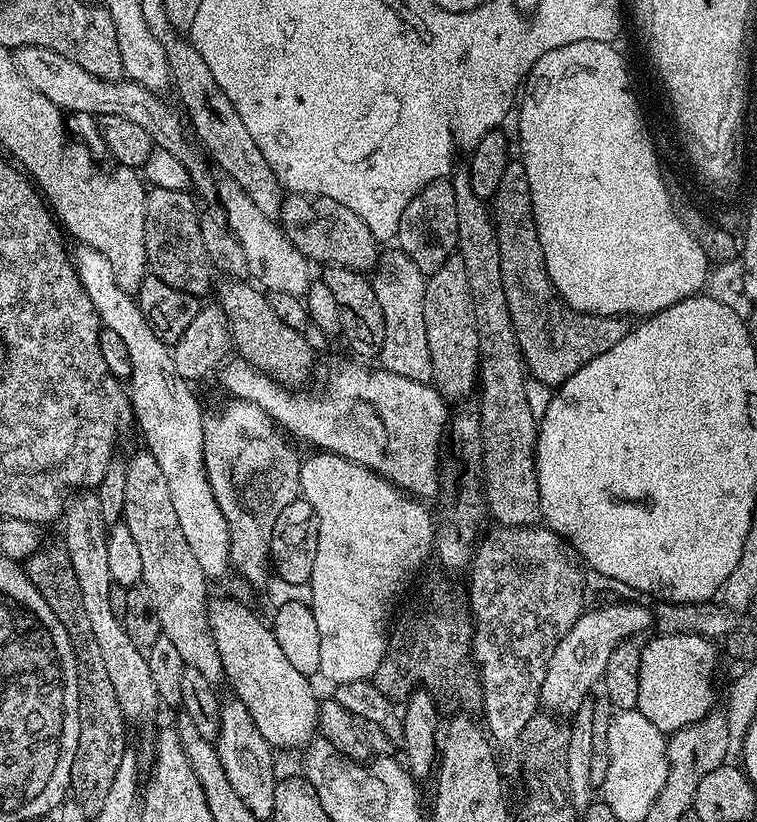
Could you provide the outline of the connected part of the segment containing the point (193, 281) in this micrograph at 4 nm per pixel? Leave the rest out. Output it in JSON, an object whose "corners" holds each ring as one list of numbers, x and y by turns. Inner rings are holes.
{"corners":[[149,187,147,193,146,258,149,273,162,278,166,286,174,286,174,290,204,298,212,288,214,269,199,230,202,212,200,208,196,209,197,197,191,191,162,190,154,187]]}

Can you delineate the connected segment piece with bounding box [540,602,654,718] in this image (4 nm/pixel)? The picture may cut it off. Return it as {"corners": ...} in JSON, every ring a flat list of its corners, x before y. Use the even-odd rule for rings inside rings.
{"corners":[[614,602,606,608,581,612,574,626,558,642,550,662,546,666,546,678,540,691,541,705,557,718,571,718,589,699,588,691,604,678,606,662,618,642,639,637,653,627,653,611,643,608,639,602],[548,707,548,708,547,708],[565,716,565,717,564,717]]}

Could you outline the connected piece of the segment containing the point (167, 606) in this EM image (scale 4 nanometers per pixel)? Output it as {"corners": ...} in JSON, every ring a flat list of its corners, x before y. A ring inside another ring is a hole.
{"corners":[[141,450,126,460,126,506,122,521,127,525,138,550,142,553,143,583,154,594,158,605,158,622,161,633,182,654,185,668,199,670,211,684,224,680,224,667,220,655,212,644,212,631,208,625,209,577,205,576,198,558,190,550,190,542,178,526,178,513,174,510,166,477,151,452]]}

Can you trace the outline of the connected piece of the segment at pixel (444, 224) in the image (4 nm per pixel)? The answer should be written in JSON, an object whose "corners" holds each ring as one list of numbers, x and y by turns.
{"corners":[[451,179,430,182,413,195,410,206,402,210,402,222,398,222,395,239,398,241,400,251,405,252,414,262,414,266,418,266,425,274,438,270,438,266,442,266,446,258,454,255,460,239,458,238,458,210,454,206]]}

